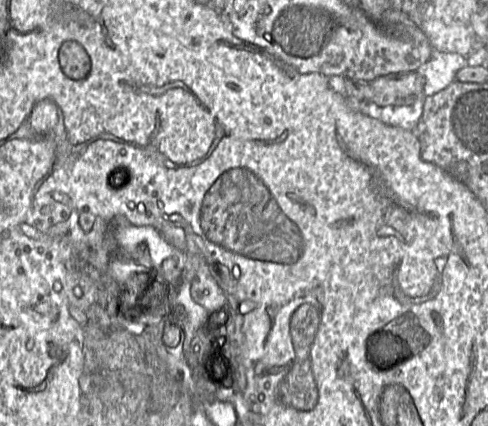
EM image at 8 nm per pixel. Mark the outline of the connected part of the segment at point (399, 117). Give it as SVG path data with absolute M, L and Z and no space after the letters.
M424 99L406 106L378 106L375 103L360 103L360 111L383 123L406 130L413 130L423 112Z

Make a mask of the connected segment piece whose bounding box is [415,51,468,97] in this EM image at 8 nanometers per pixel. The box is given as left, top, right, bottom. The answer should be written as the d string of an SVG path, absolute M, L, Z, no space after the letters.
M433 51L430 59L417 71L425 79L424 95L431 96L447 87L459 69L468 66L466 57L458 53Z

